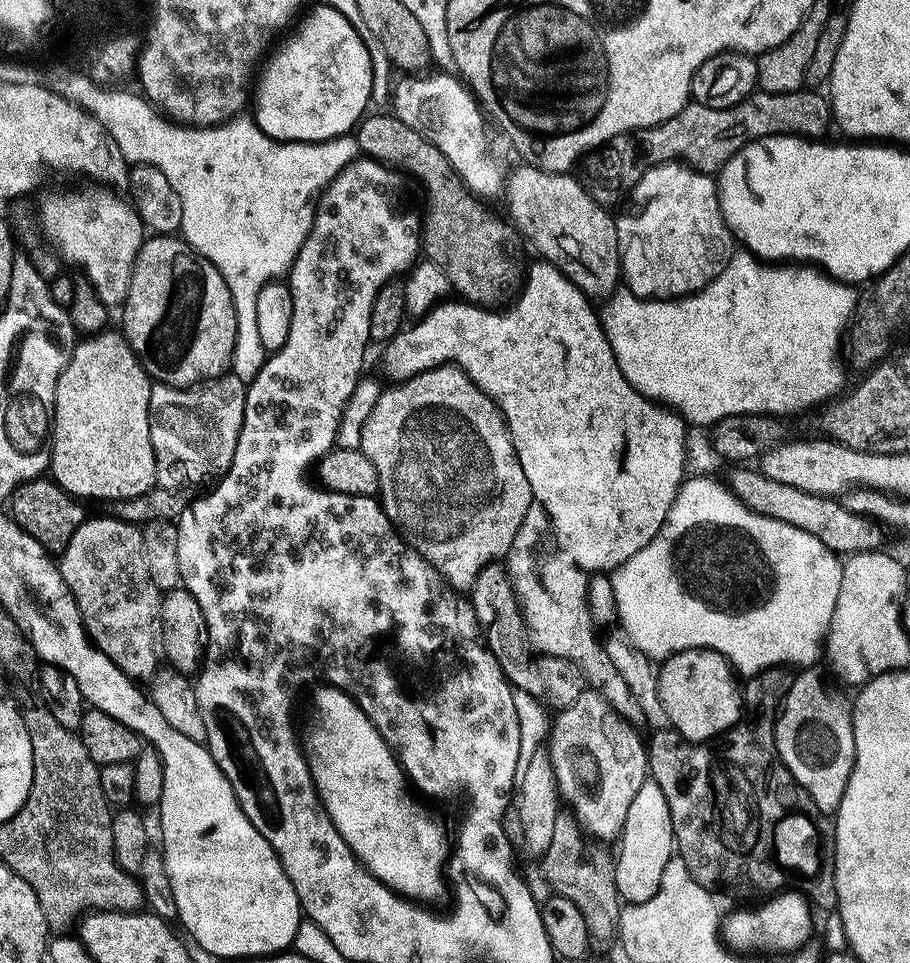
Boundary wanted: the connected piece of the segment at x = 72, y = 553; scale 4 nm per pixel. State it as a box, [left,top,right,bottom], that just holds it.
[58,518,166,682]

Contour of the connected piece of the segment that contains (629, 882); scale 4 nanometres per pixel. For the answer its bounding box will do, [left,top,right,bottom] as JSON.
[616,782,676,906]

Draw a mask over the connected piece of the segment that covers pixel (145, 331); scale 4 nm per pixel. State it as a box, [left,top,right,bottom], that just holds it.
[122,235,242,390]

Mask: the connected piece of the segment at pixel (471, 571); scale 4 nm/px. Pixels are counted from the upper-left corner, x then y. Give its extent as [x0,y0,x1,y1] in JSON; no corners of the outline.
[360,366,534,594]

